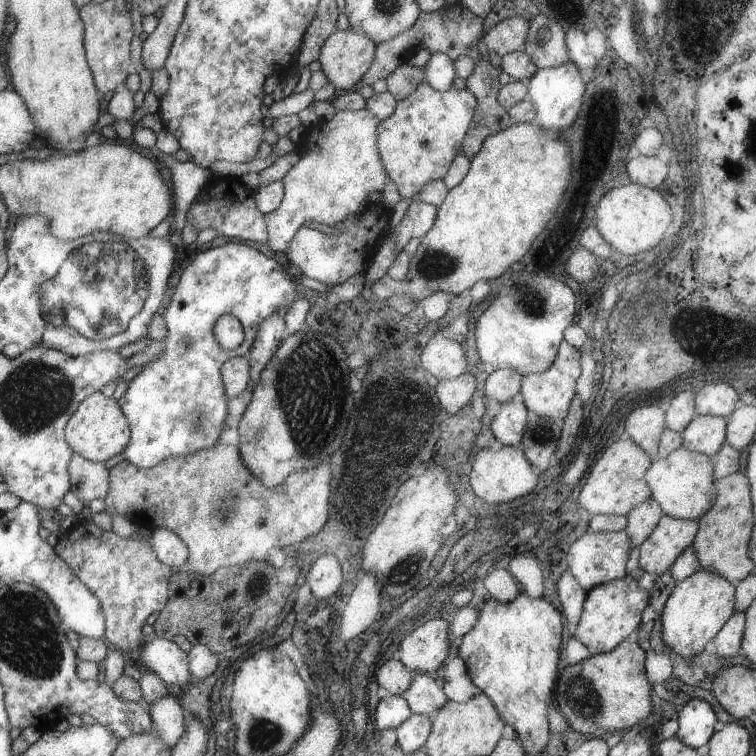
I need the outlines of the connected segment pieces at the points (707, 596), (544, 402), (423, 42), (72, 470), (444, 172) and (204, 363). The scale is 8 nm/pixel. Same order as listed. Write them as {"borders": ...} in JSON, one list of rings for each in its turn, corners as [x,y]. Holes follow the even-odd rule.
{"borders":[[[[685,548],[673,568],[669,568],[669,576],[673,580],[673,592],[667,598],[661,614],[661,644],[675,656],[689,660],[699,656],[705,646],[715,638],[721,628],[733,618],[733,586],[715,576],[713,572],[701,570],[693,550]]],[[[561,344],[561,352],[555,360],[555,364],[545,372],[533,372],[523,376],[523,388],[521,388],[521,400],[525,406],[543,418],[553,418],[557,422],[565,422],[569,416],[569,410],[573,408],[573,384],[579,376],[579,352],[571,344]]],[[[451,6],[451,8],[443,8],[439,12],[431,12],[431,14],[423,14],[421,20],[417,20],[417,24],[401,34],[397,34],[395,38],[379,44],[377,48],[377,60],[373,62],[373,66],[369,68],[369,72],[363,76],[361,84],[363,86],[371,86],[377,80],[387,80],[397,68],[401,68],[401,64],[409,62],[415,54],[419,54],[419,50],[427,48],[431,54],[433,52],[443,52],[449,58],[457,60],[459,56],[469,56],[473,62],[477,62],[481,58],[479,52],[479,42],[485,40],[483,38],[483,18],[479,18],[477,14],[473,14],[473,10],[465,8],[465,6]]],[[[75,454],[69,462],[69,476],[73,484],[69,492],[79,500],[85,500],[87,504],[97,498],[107,500],[111,490],[111,470],[105,462],[93,462],[81,454]]],[[[421,82],[413,94],[397,102],[393,116],[381,120],[377,130],[381,162],[385,162],[391,182],[405,200],[421,192],[425,184],[449,176],[453,158],[463,154],[463,142],[477,116],[477,108],[479,100],[469,88],[435,90],[427,82]]],[[[229,242],[225,246],[217,246],[193,256],[191,264],[187,266],[187,270],[179,280],[179,286],[175,288],[167,312],[163,314],[169,330],[167,352],[145,372],[141,372],[131,382],[125,396],[119,400],[121,410],[129,418],[133,432],[129,444],[125,446],[125,458],[129,464],[137,468],[153,468],[169,456],[187,456],[219,442],[225,430],[225,418],[229,414],[227,408],[229,400],[225,394],[225,380],[221,374],[221,366],[225,364],[225,360],[249,354],[263,320],[269,320],[269,316],[277,314],[281,306],[291,308],[295,304],[295,298],[299,300],[307,296],[303,292],[297,292],[295,288],[297,284],[299,280],[295,280],[277,260],[271,260],[263,252],[241,242]],[[223,316],[235,316],[245,328],[245,340],[235,350],[227,350],[217,342],[215,328]]]]}

